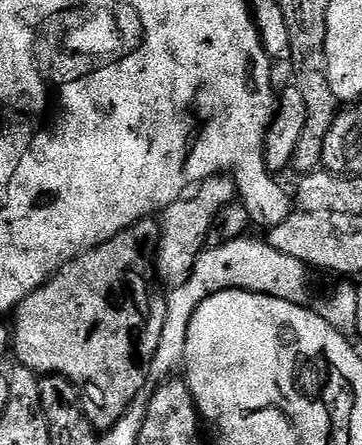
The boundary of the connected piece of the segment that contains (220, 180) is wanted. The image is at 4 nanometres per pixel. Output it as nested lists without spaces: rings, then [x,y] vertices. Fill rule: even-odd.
[[[218,176],[200,182],[192,192],[175,200],[163,211],[161,243],[157,246],[155,274],[166,287],[182,286],[187,276],[191,276],[197,257],[206,249],[215,216],[219,216],[219,212],[223,212],[223,208],[227,208],[227,204],[234,202],[237,197],[236,181],[229,176]]]

